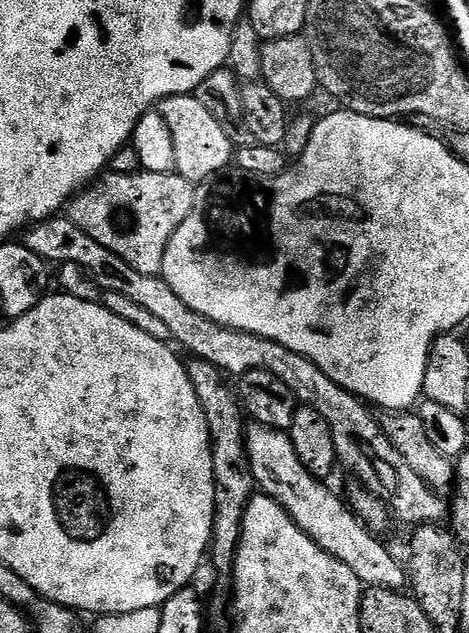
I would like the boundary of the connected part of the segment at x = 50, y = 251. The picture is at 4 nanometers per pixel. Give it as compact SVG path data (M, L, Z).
M54 217L32 224L24 232L23 244L50 264L71 263L81 266L102 292L123 293L123 297L143 305L143 309L147 309L154 317L159 317L159 321L165 322L167 329L171 329L173 343L178 348L186 347L190 351L188 354L194 359L211 361L211 365L225 372L226 376L239 377L243 373L266 371L279 377L279 381L283 381L283 385L287 385L287 389L295 393L300 406L310 407L323 415L334 435L338 460L342 464L345 462L351 470L358 471L365 486L370 491L377 492L389 504L396 518L398 515L408 525L440 524L444 515L446 518L446 500L444 503L441 500L444 498L428 487L423 477L419 477L419 473L408 467L407 461L403 461L402 455L395 450L395 445L387 441L378 416L373 416L374 412L356 395L331 381L331 377L327 377L327 373L323 373L323 369L319 369L315 361L287 349L287 345L279 345L279 341L224 327L211 321L211 317L203 317L203 313L195 313L195 309L186 305L179 293L175 293L175 289L171 289L171 285L167 285L161 275L148 275L139 273L139 269L131 269L131 265L127 265L123 257L111 253L111 249L103 249L103 245L99 245L95 237L83 233L83 229L79 229L79 225L75 225L67 217Z

